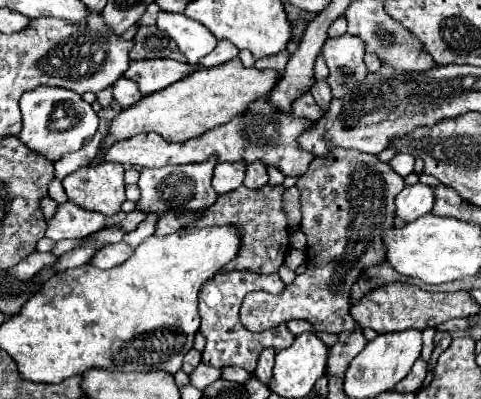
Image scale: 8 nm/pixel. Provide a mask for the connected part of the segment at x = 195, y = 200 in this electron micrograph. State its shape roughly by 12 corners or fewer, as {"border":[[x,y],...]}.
{"border":[[217,163],[143,169],[137,207],[201,211]]}

